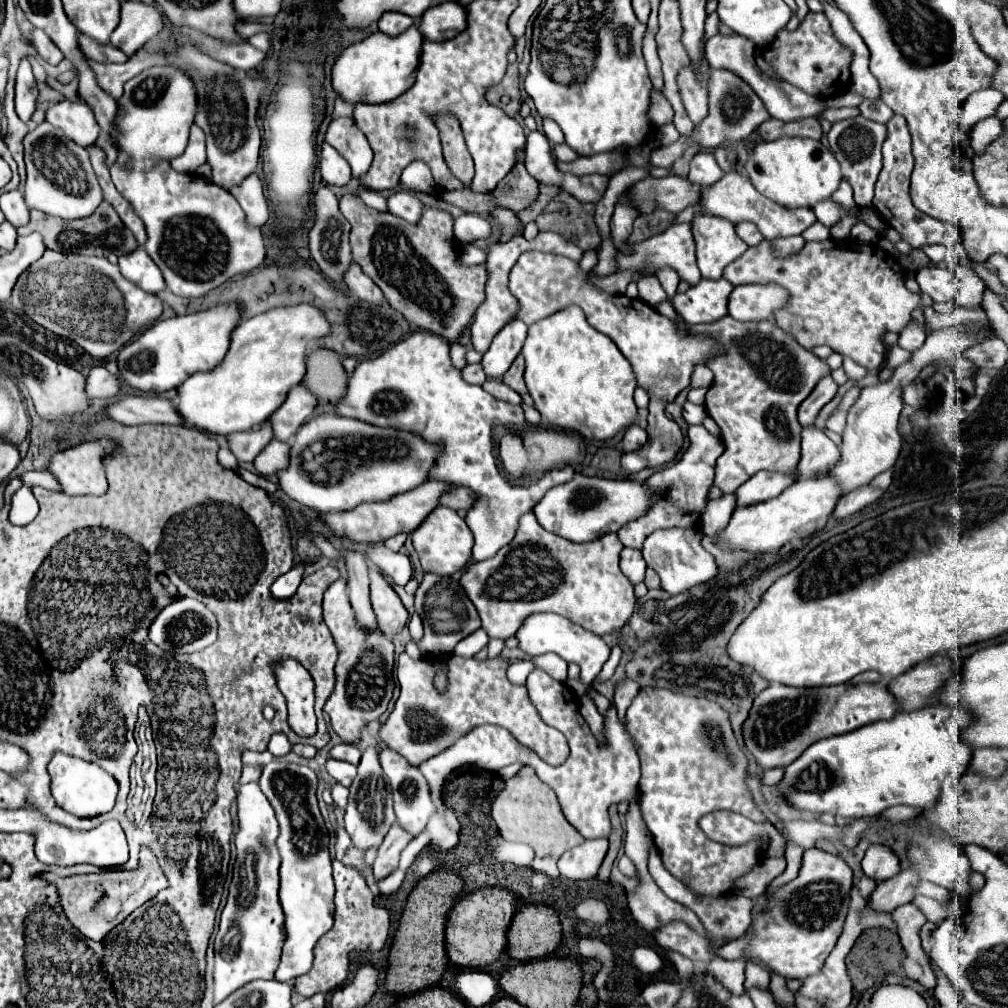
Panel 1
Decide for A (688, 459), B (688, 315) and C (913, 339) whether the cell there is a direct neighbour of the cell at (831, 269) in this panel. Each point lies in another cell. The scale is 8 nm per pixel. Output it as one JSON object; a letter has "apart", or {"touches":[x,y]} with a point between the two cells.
{"A":"apart","B":{"touches":[729,281]},"C":{"touches":[906,325]}}

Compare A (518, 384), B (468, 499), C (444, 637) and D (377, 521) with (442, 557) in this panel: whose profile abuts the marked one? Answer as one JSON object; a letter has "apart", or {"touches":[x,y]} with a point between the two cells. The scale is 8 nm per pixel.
{"A":"apart","B":{"touches":[447,507]},"C":{"touches":[438,573]},"D":{"touches":[423,521]}}

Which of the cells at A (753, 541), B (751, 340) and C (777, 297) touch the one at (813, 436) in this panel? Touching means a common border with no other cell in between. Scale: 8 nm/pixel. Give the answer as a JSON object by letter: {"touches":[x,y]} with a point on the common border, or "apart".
{"A":{"touches":[810,477]},"B":{"touches":[800,451]},"C":"apart"}

